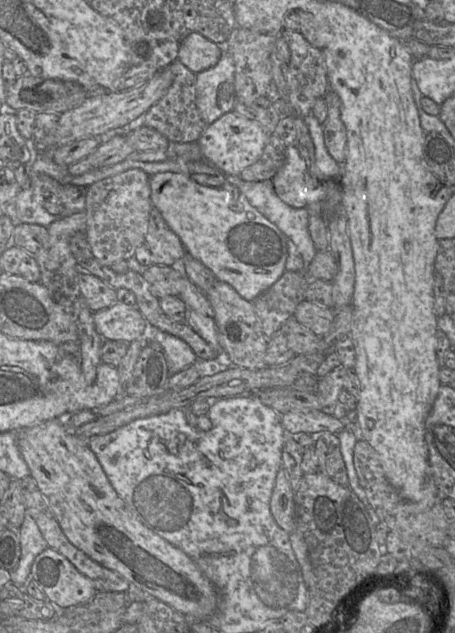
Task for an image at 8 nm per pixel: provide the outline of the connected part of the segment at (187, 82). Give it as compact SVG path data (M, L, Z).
M178 60L172 62L167 69L170 69L173 73L173 82L166 94L142 116L142 127L150 127L157 130L171 144L197 142L207 125L203 121L197 107L196 74Z

